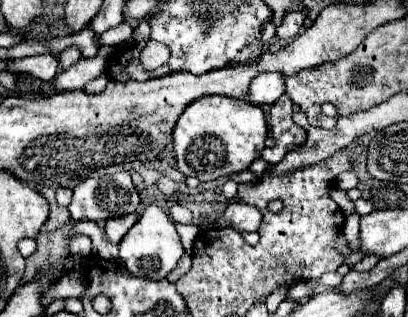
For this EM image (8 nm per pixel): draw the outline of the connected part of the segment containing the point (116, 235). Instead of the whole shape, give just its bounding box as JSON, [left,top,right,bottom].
[104,213,138,245]

